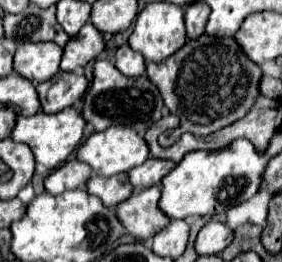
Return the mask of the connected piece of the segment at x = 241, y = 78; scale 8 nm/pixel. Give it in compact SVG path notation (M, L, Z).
M201 35L199 39L189 39L185 47L181 47L181 51L175 51L169 59L165 59L165 63L147 63L147 77L159 87L169 111L179 115L181 133L189 131L193 135L207 137L209 133L223 129L249 113L255 99L261 95L259 83L263 71L245 55L245 51L241 51L241 45L233 37L213 39L209 35Z

